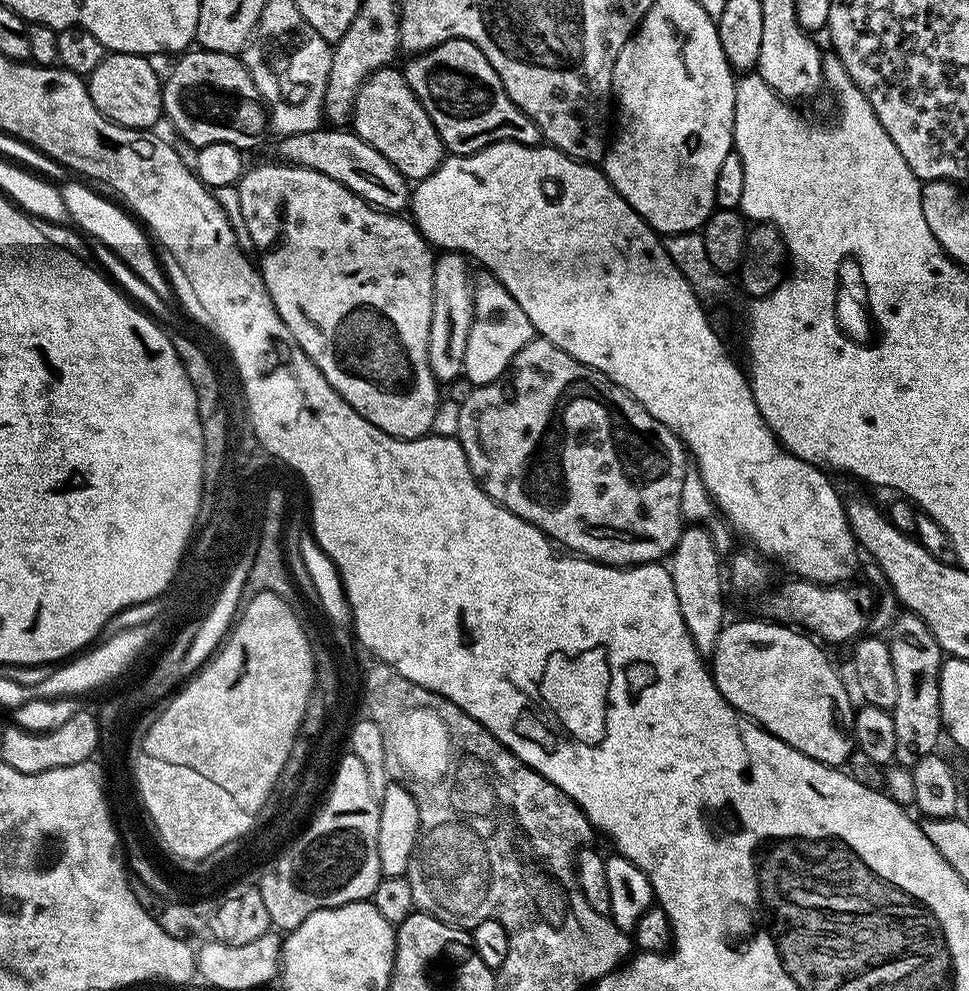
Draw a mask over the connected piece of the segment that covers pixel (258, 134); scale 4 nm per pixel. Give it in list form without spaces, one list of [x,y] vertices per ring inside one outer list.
[[[188,50],[179,57],[180,60],[172,68],[172,73],[166,76],[162,87],[164,89],[164,116],[176,127],[175,135],[196,148],[210,146],[210,142],[230,142],[235,148],[249,150],[269,131],[268,109],[260,98],[258,86],[250,78],[244,68],[243,59],[230,54],[218,54],[203,50]]]

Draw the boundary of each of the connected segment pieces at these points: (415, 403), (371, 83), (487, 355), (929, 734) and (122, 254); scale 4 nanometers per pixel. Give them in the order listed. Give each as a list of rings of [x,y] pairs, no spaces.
[[[275,163],[260,164],[257,168],[249,167],[241,176],[238,187],[246,227],[250,230],[256,252],[260,254],[264,252],[264,257],[258,260],[260,275],[264,277],[264,285],[282,322],[286,322],[290,334],[294,334],[298,346],[302,346],[302,350],[312,359],[314,366],[322,370],[326,382],[330,382],[330,386],[334,386],[334,390],[338,390],[338,394],[342,394],[342,398],[350,402],[350,406],[354,406],[354,410],[358,410],[358,414],[362,414],[366,422],[378,426],[378,430],[390,434],[395,440],[417,440],[420,436],[429,435],[432,432],[434,414],[442,399],[442,388],[430,370],[428,357],[430,314],[434,294],[433,249],[411,219],[372,207],[350,190],[346,190],[346,186],[334,182],[334,178],[326,178],[326,174],[318,174],[318,170],[310,170],[297,164]]]
[[[389,66],[370,74],[361,84],[350,117],[351,131],[358,133],[382,158],[386,158],[410,182],[425,180],[444,161],[446,149],[422,102],[409,88],[403,71]]]
[[[490,274],[475,277],[472,285],[472,325],[470,338],[466,338],[466,362],[464,376],[476,386],[489,384],[505,375],[512,367],[512,360],[534,339],[532,323],[526,318],[526,310],[514,302],[510,290],[502,286]]]
[[[905,611],[897,615],[890,625],[890,631],[886,636],[890,646],[890,663],[894,666],[894,675],[898,686],[898,702],[891,708],[894,718],[894,731],[898,733],[894,754],[895,763],[904,768],[911,768],[922,758],[933,755],[937,751],[936,743],[942,740],[942,725],[940,722],[940,666],[944,663],[946,656],[941,652],[930,626],[922,622],[922,618],[915,612]]]
[[[69,181],[60,188],[63,205],[66,206],[69,221],[75,226],[82,226],[95,240],[116,253],[129,269],[138,277],[145,287],[154,292],[160,300],[168,300],[172,296],[172,284],[164,274],[154,256],[151,239],[145,229],[125,210],[88,190],[86,187]]]

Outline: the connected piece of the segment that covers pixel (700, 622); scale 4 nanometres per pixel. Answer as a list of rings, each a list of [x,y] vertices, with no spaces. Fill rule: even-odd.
[[[688,526],[681,531],[676,548],[670,557],[670,571],[674,582],[674,594],[678,594],[678,610],[682,610],[686,630],[700,655],[705,658],[711,657],[718,642],[718,634],[726,623],[726,576],[722,571],[722,554],[714,550],[714,542],[710,542],[710,534],[706,529],[702,526]]]

